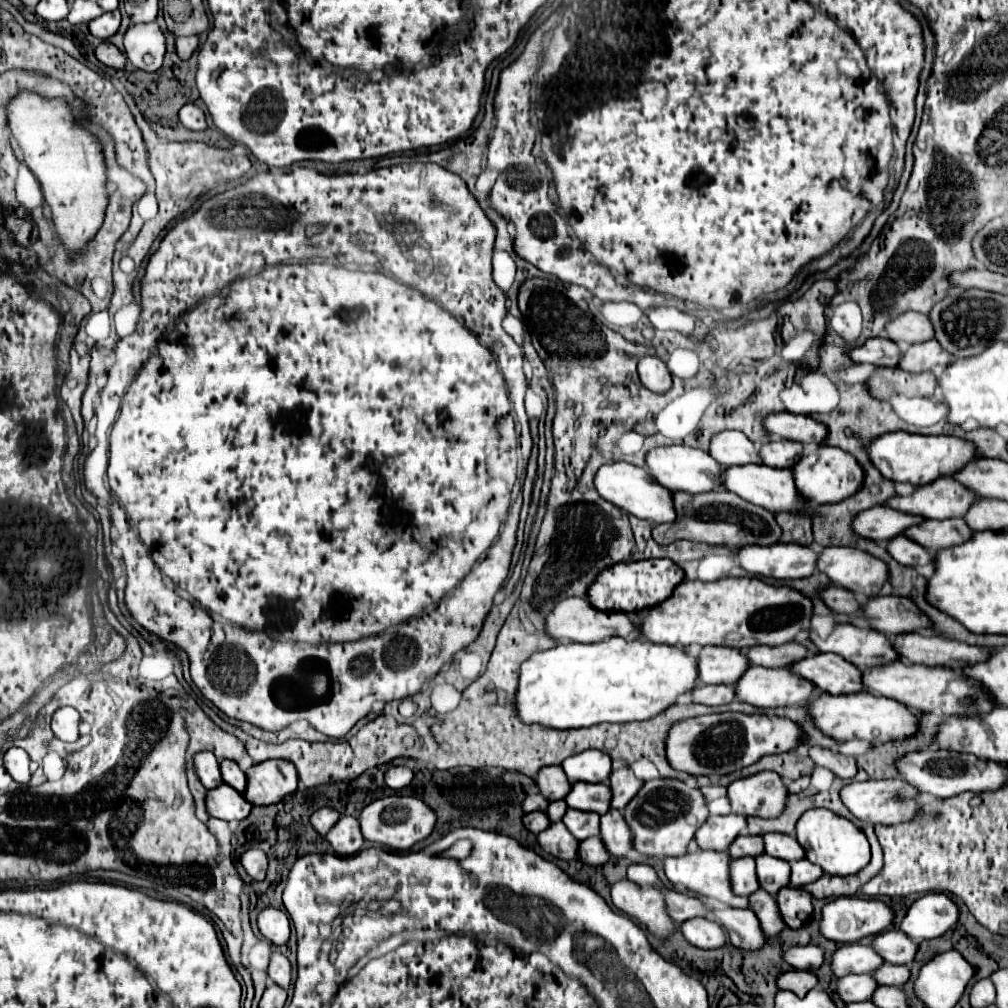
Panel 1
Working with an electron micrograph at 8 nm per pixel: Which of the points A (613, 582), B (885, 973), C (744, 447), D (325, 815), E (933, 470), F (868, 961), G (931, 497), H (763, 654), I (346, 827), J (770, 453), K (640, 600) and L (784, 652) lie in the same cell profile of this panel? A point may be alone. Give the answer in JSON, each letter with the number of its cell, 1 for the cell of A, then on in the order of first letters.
{"A":1,"B":2,"C":3,"D":4,"E":5,"F":6,"G":7,"H":8,"I":9,"J":10,"K":1,"L":8}

